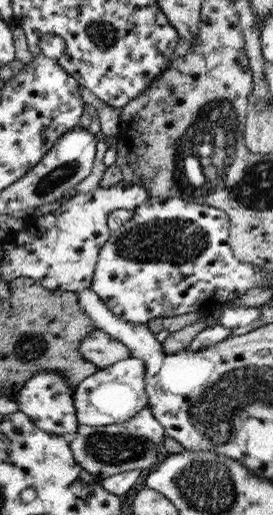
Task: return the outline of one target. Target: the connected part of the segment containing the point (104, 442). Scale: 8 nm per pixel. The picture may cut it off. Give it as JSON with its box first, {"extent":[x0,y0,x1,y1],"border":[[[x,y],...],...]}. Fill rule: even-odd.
{"extent":[69,405,164,479],"border":[[[147,405],[140,413],[122,424],[80,425],[80,428],[76,431],[76,438],[69,445],[74,451],[74,458],[81,462],[81,466],[85,470],[88,470],[94,476],[98,476],[98,478],[105,479],[113,474],[128,472],[128,470],[143,470],[143,475],[150,472],[146,468],[150,468],[154,464],[152,454],[158,452],[158,446],[162,446],[162,440],[164,440],[164,427],[153,414],[152,407]]]}

